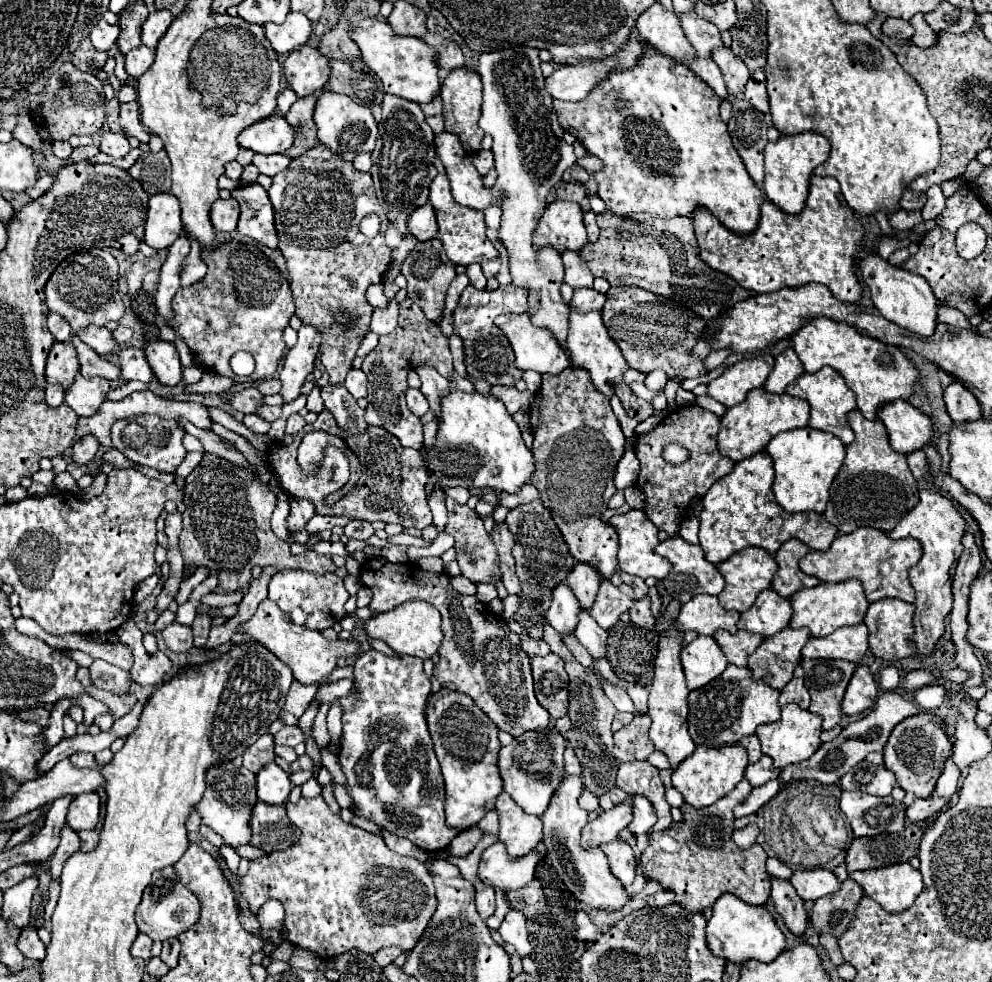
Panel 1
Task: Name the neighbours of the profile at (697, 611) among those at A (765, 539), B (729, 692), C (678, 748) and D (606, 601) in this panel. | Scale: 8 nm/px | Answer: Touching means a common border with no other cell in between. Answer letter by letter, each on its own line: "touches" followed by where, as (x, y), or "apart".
A: apart
B: apart
C: touches (677, 629)
D: apart

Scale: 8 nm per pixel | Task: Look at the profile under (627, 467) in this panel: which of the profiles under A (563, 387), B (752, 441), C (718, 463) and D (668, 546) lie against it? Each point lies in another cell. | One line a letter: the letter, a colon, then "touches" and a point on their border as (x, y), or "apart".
A: touches (614, 471)
B: apart
C: touches (639, 465)
D: apart

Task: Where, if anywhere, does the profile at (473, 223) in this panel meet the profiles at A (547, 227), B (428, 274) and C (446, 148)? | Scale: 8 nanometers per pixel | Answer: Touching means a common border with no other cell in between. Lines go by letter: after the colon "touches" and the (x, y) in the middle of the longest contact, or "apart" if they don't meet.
A: apart
B: touches (445, 251)
C: touches (455, 200)

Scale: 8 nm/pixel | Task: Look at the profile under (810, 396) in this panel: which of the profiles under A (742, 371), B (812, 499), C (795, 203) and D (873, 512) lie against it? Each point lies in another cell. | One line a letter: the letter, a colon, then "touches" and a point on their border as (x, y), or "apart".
A: apart
B: touches (829, 433)
C: apart
D: touches (850, 427)

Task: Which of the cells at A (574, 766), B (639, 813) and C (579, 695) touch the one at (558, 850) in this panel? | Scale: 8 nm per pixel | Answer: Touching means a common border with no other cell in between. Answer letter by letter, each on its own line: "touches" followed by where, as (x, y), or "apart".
A: touches (572, 774)
B: apart
C: touches (582, 783)

